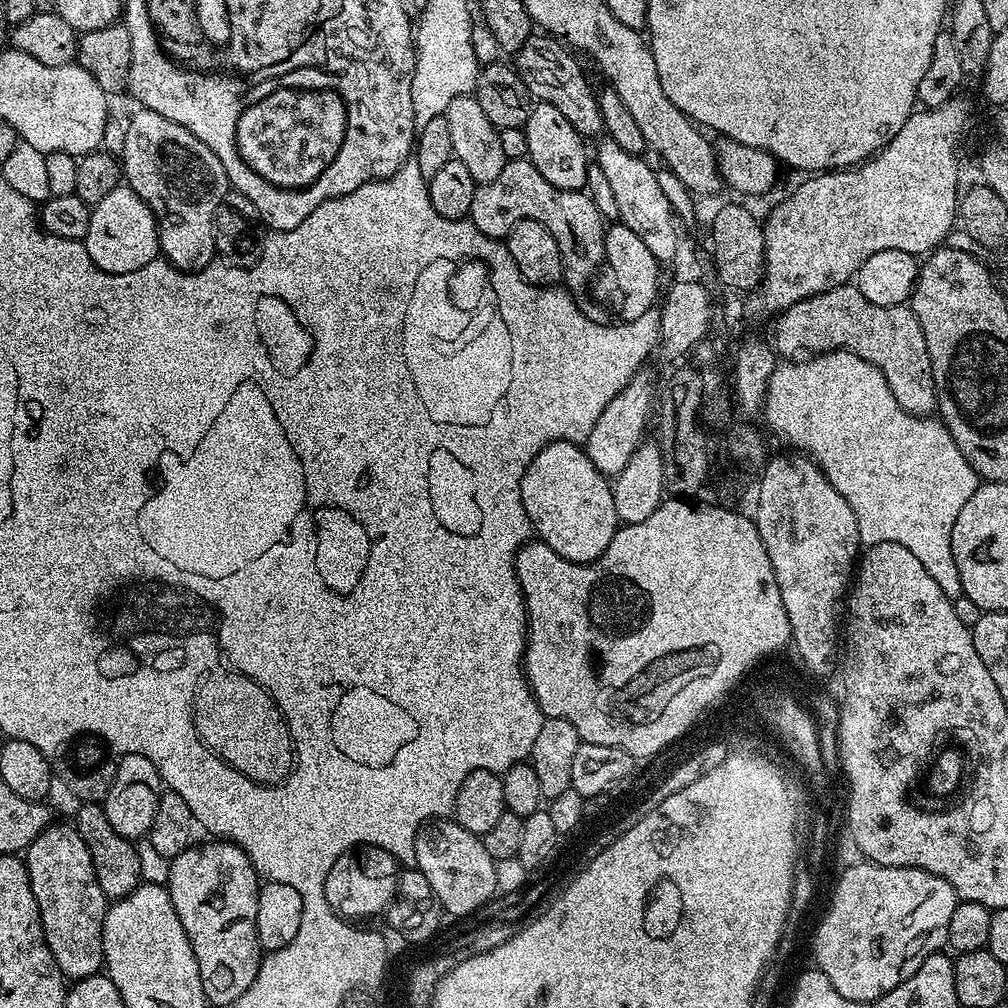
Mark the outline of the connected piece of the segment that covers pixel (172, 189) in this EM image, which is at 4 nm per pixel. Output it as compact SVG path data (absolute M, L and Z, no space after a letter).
M140 108L126 120L122 176L127 187L133 188L156 215L163 259L181 272L199 272L213 263L217 255L216 214L225 203L224 191L229 191L230 185L222 162L214 158L214 150L206 142L198 142L178 122Z

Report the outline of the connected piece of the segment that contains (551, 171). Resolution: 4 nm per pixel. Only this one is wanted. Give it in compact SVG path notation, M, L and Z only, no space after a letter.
M543 102L537 103L523 129L528 159L536 167L538 174L542 174L546 182L550 182L550 186L578 192L587 185L590 152L589 149L588 152L584 149L585 137L580 135L580 131L558 109Z

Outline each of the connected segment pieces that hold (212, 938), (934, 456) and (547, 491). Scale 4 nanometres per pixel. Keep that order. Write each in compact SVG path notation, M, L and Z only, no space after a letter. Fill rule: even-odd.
M219 838L213 839L212 844L200 844L197 843L195 846L189 846L182 854L178 854L177 856L171 857L170 863L172 864L168 868L168 880L166 879L166 887L168 889L168 893L170 894L170 902L174 902L174 910L178 914L178 918L182 922L182 930L186 930L186 938L190 938L190 946L194 950L194 958L198 962L198 974L202 978L202 990L204 991L204 997L208 999L209 1005L216 1006L216 1004L228 1004L228 1006L235 1005L235 1002L238 998L242 998L242 994L246 994L246 990L250 990L250 986L254 982L254 978L258 974L258 970L260 969L260 962L262 959L262 949L260 943L258 942L258 938L256 937L256 915L258 914L258 898L257 894L260 893L260 889L262 887L261 881L258 879L256 874L256 867L252 864L252 857L247 852L243 852L241 848L237 846L237 844L230 844L226 840L221 840Z
M822 352L818 356L810 356L806 360L793 360L791 362L777 363L774 374L768 383L768 394L762 405L762 413L768 419L768 424L785 440L788 444L793 444L797 453L803 454L808 459L814 461L820 469L826 474L826 478L846 498L850 510L854 510L854 518L858 522L858 534L860 543L864 546L871 546L878 542L898 542L902 546L912 549L914 558L926 566L930 578L934 582L944 584L947 576L950 576L950 570L955 569L954 554L952 553L952 531L954 522L958 522L958 513L962 511L962 506L974 494L978 486L978 477L966 462L962 450L954 442L954 438L948 433L948 427L939 419L929 418L927 416L915 416L904 411L904 408L896 401L886 378L870 362L858 358L852 352ZM880 464L888 464L888 496L880 492Z
M569 440L548 444L530 462L520 483L522 506L530 518L535 535L554 554L575 564L590 564L610 546L618 521L613 485L603 476L587 451Z

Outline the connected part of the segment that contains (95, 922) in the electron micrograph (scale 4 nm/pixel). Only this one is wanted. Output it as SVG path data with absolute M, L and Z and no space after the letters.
M53 823L26 849L26 863L30 886L40 907L44 937L58 970L72 982L97 975L104 968L102 926L110 901L98 886L86 842L71 823Z

